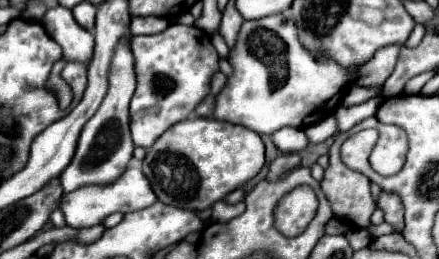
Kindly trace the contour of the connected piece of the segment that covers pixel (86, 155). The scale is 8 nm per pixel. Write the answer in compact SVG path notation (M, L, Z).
M124 35L118 41L118 47L114 51L114 59L110 63L110 87L106 91L104 101L100 103L98 111L92 115L92 119L82 129L82 135L78 139L76 155L72 157L70 165L62 171L60 181L64 187L64 193L70 193L82 185L104 185L112 183L120 177L120 173L126 169L128 161L132 159L132 139L128 129L128 105L136 89L136 75L134 75L134 55L130 51L130 35Z

